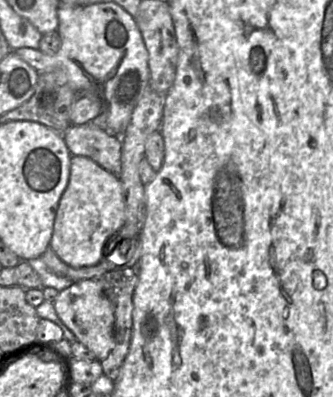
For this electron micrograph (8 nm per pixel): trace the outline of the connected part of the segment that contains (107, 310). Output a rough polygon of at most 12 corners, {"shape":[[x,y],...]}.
{"shape":[[100,280],[60,291],[55,312],[77,341],[106,359],[115,317]]}

